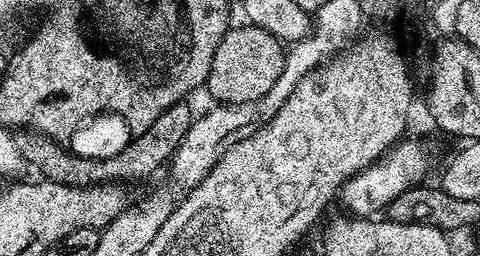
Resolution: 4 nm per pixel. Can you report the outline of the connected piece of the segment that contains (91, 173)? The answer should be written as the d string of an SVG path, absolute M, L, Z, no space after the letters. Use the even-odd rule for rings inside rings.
M187 103L172 104L152 123L150 130L141 136L132 136L120 153L104 159L84 159L76 156L67 147L59 148L57 141L52 138L32 138L36 140L19 141L20 154L29 165L40 171L43 179L55 184L84 187L85 184L111 184L125 182L124 180L144 180L152 176L160 167L167 165L176 152L176 148L186 137L194 119L194 112L187 108Z

